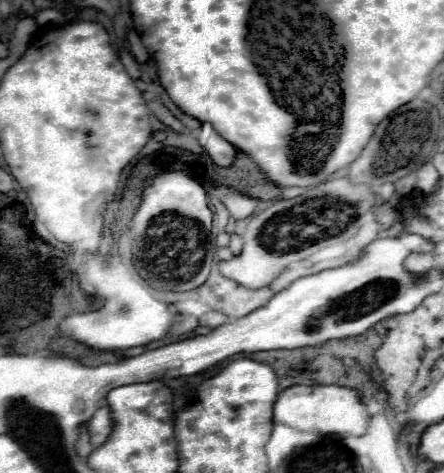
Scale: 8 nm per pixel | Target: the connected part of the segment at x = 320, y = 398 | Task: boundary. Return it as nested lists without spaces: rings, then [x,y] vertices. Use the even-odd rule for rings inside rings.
[[[293,385],[279,393],[275,401],[275,423],[283,423],[301,431],[315,433],[341,433],[351,437],[361,437],[367,431],[367,407],[361,401],[357,389],[341,387],[341,385]]]

